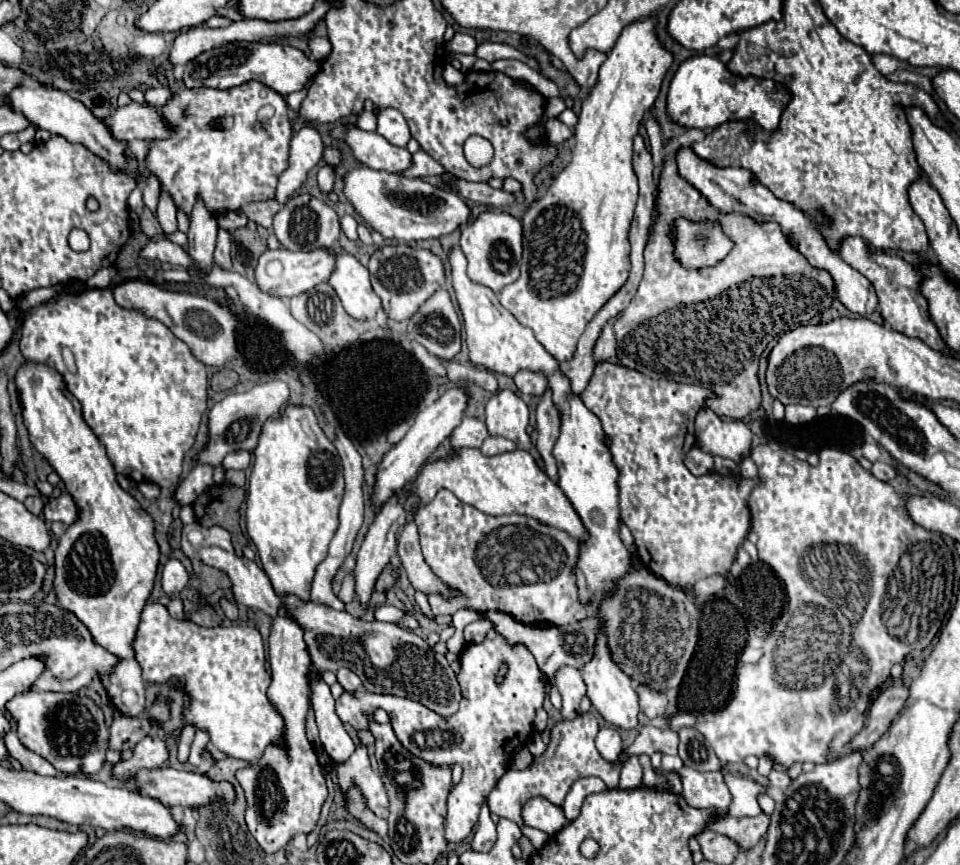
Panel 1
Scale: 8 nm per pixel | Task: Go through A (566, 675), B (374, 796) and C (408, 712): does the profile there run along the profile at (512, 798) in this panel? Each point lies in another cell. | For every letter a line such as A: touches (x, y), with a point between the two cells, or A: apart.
A: touches (571, 719)
B: apart
C: touches (496, 784)

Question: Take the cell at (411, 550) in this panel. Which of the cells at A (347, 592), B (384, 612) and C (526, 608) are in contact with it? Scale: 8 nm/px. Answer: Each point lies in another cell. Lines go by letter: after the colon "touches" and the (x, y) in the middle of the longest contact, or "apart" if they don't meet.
A: apart
B: apart
C: touches (432, 570)

